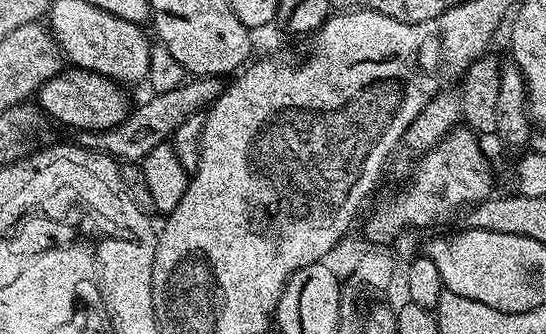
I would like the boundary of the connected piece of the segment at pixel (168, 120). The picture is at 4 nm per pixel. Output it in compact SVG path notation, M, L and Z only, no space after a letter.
M194 76L186 81L190 82L184 83L183 86L174 86L171 90L162 90L139 106L137 103L116 128L77 131L77 145L99 154L108 154L122 164L141 163L142 158L152 152L152 148L169 143L177 135L180 124L201 115L213 106L224 89L223 79L218 76Z

